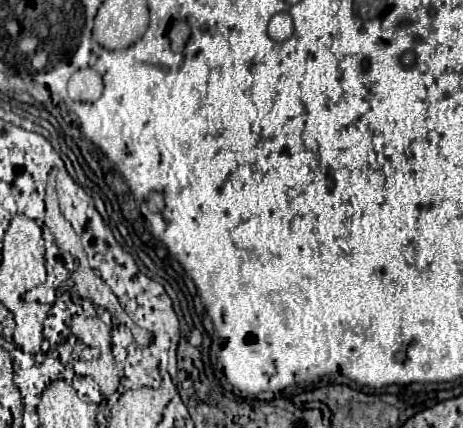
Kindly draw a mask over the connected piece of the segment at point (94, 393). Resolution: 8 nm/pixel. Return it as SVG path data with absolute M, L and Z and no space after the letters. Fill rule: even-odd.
M75 376L72 380L72 386L76 387L80 398L84 401L99 404L99 399L102 399L99 386L90 377Z

